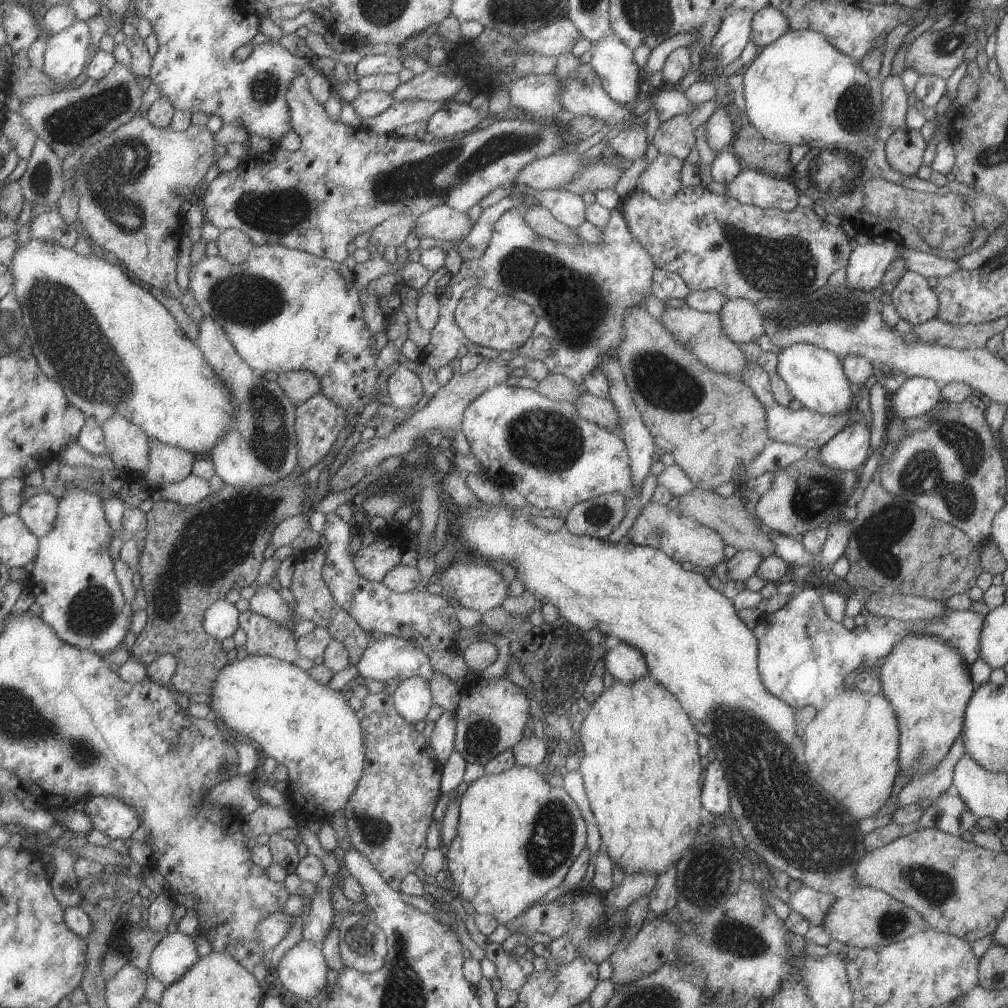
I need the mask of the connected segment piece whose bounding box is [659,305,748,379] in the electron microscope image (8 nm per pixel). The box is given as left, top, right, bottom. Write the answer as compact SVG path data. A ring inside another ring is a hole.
M664 306L659 322L668 330L676 341L691 351L697 360L700 360L713 372L740 379L748 363L737 345L726 337L725 331L719 322L718 313L704 313L687 306L667 308Z

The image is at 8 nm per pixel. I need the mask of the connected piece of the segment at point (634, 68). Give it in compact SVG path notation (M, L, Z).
M611 34L609 36L603 37L602 39L599 39L595 45L595 49L592 52L592 46L590 48L591 50L591 58L590 58L590 62L589 64L591 65L591 68L593 69L593 72L595 72L595 74L597 74L598 79L600 80L601 86L603 87L603 90L607 93L607 96L609 96L609 98L611 98L611 100L614 100L616 103L619 104L631 104L631 102L635 102L635 100L637 100L637 94L639 94L639 75L642 76L641 73L641 69L638 67L638 64L635 62L634 60L634 56L633 56L633 50L631 50L630 48L627 48L627 46L625 46L625 44L623 44L623 42L621 42L615 34Z

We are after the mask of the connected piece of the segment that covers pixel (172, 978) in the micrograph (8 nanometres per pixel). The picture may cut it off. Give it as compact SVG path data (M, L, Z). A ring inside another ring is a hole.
M176 930L162 938L154 948L150 970L165 987L181 980L201 958L193 937Z

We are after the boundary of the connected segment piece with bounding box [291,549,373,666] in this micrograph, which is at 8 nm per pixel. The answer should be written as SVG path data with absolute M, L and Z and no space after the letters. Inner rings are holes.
M315 549L309 554L305 554L303 560L297 560L295 564L294 581L291 585L291 590L295 596L295 612L297 625L302 620L312 620L315 626L326 628L334 639L340 640L346 644L351 663L358 664L363 656L363 653L369 648L373 640L370 634L365 632L364 628L355 620L341 604L337 602L336 597L333 596L332 589L325 582L324 579L324 566L328 559L328 553L323 552L321 549Z

